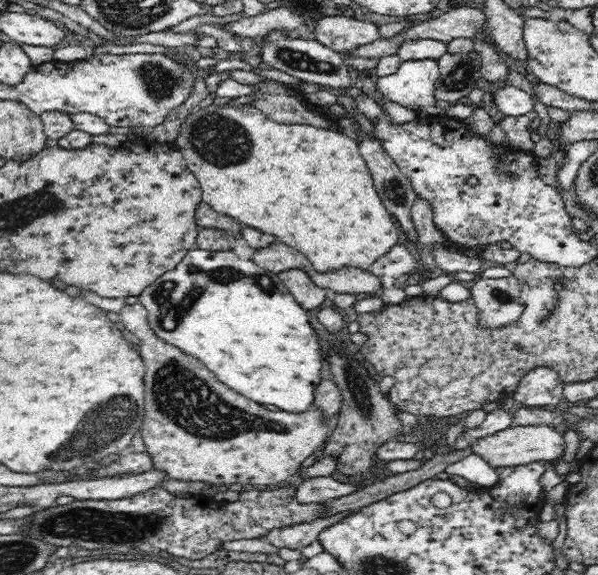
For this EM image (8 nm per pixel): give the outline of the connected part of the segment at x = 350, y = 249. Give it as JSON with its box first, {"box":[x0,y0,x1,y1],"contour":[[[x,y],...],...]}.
{"box":[172,105,399,274],"contour":[[[209,105],[201,110],[195,108],[188,114],[172,145],[183,155],[189,172],[197,179],[201,193],[203,193],[202,202],[209,204],[216,213],[231,216],[231,218],[243,222],[245,226],[259,228],[265,234],[273,234],[273,236],[281,238],[283,244],[301,250],[313,262],[315,270],[321,274],[335,272],[335,270],[341,270],[341,268],[359,268],[363,272],[371,272],[371,266],[381,256],[386,256],[395,246],[399,245],[399,224],[385,207],[383,200],[379,198],[379,192],[375,190],[375,184],[373,184],[373,175],[371,175],[363,155],[359,153],[356,140],[345,136],[339,130],[321,130],[307,124],[285,124],[283,126],[283,124],[269,120],[252,106],[235,108]]]}

